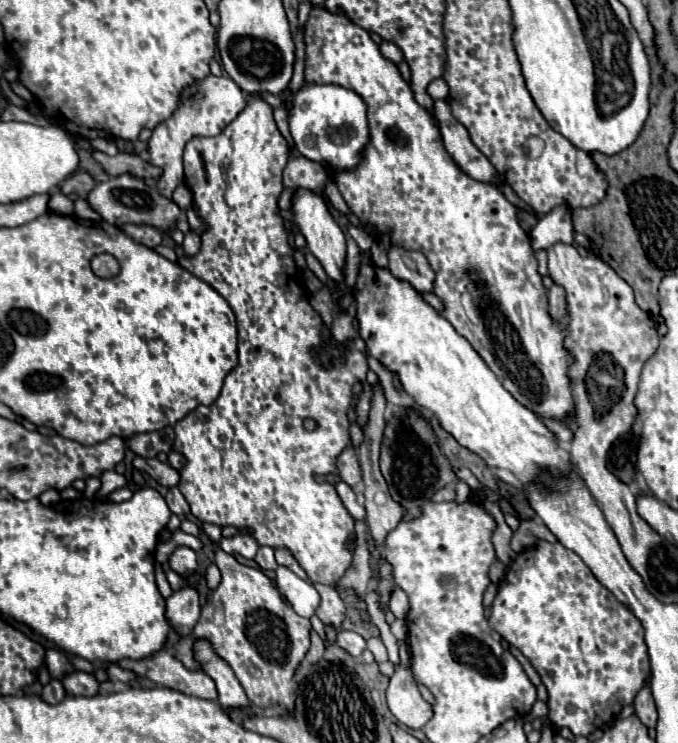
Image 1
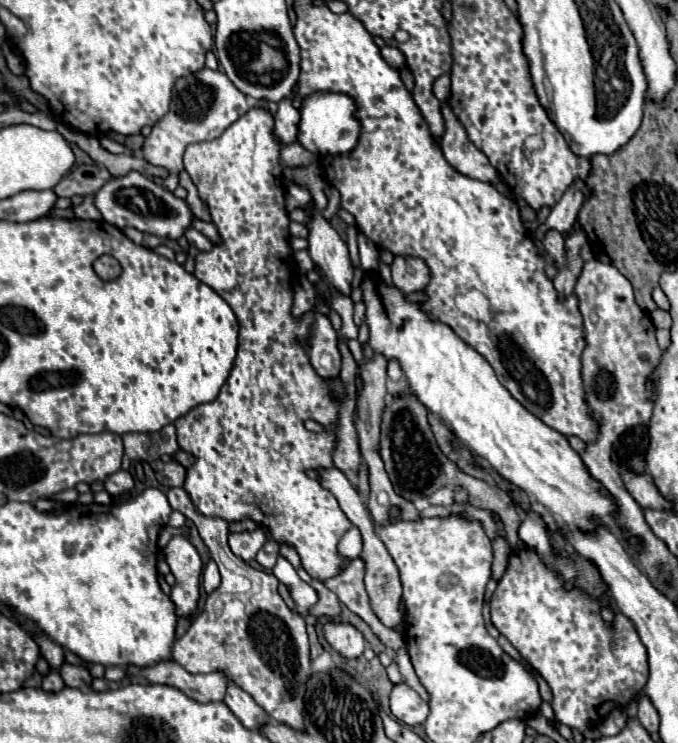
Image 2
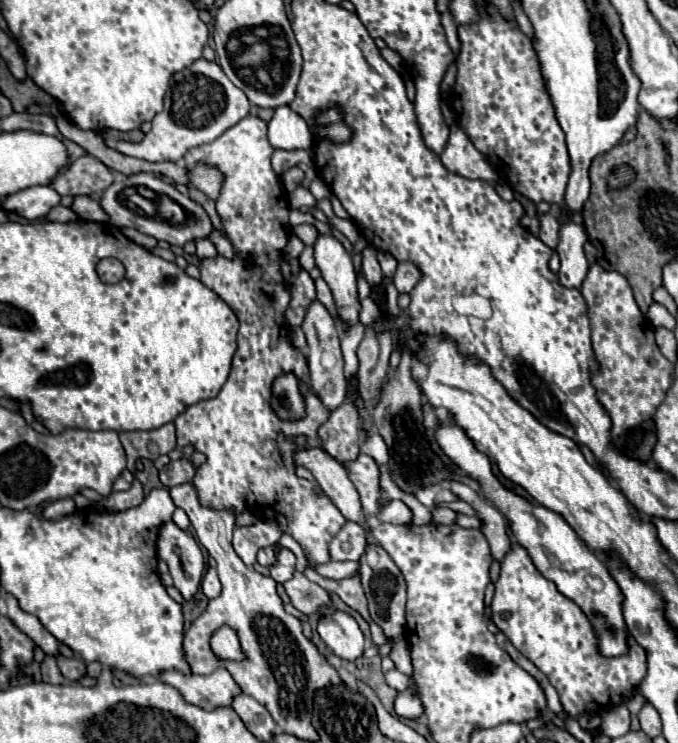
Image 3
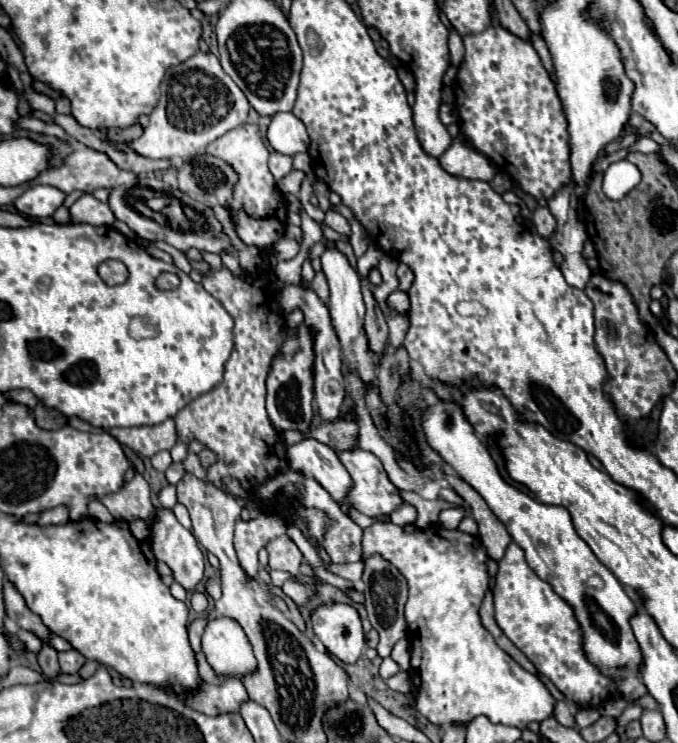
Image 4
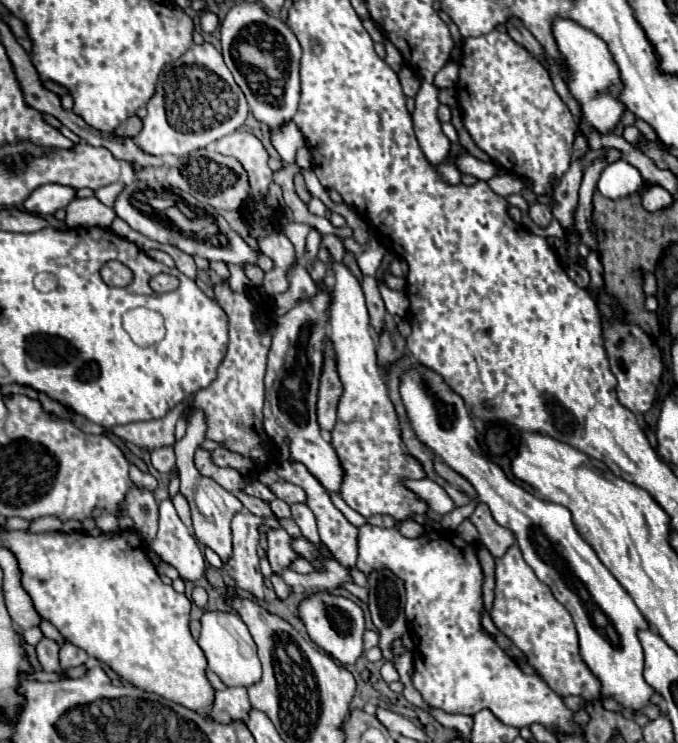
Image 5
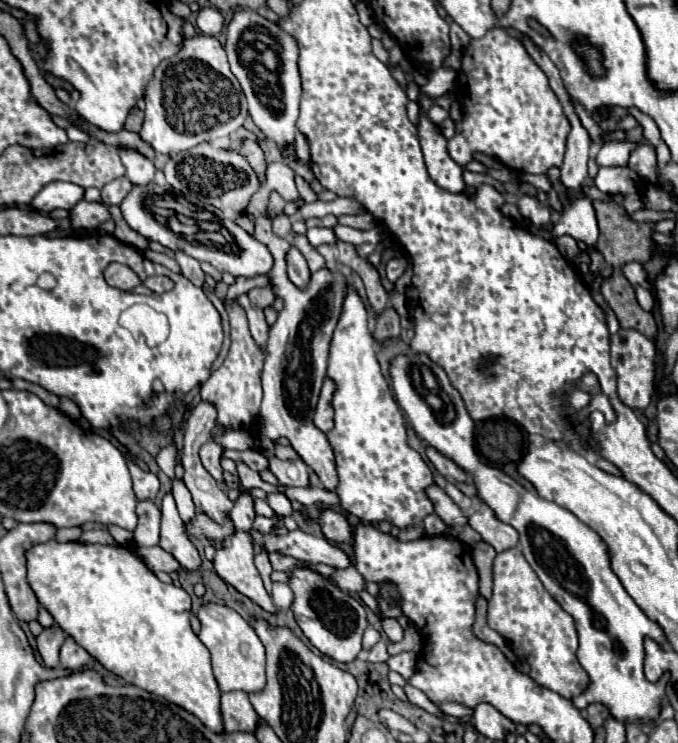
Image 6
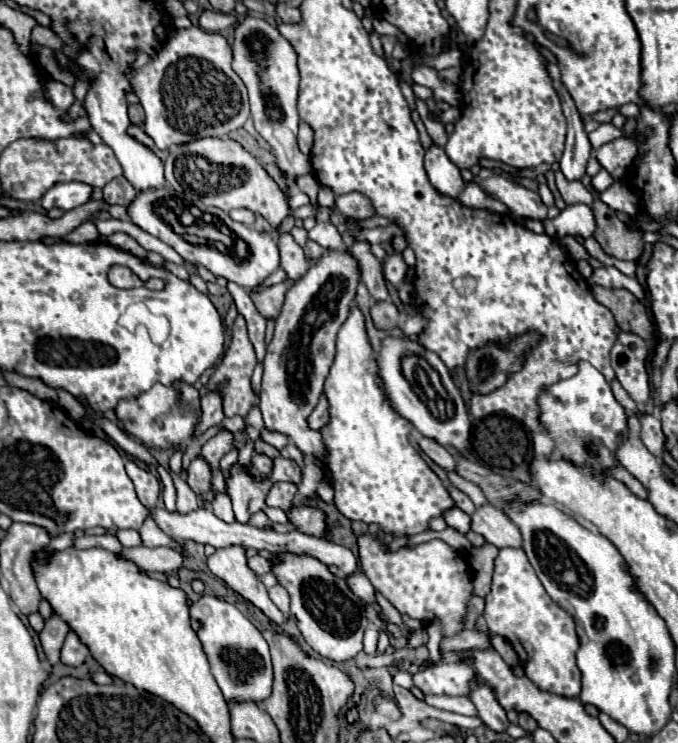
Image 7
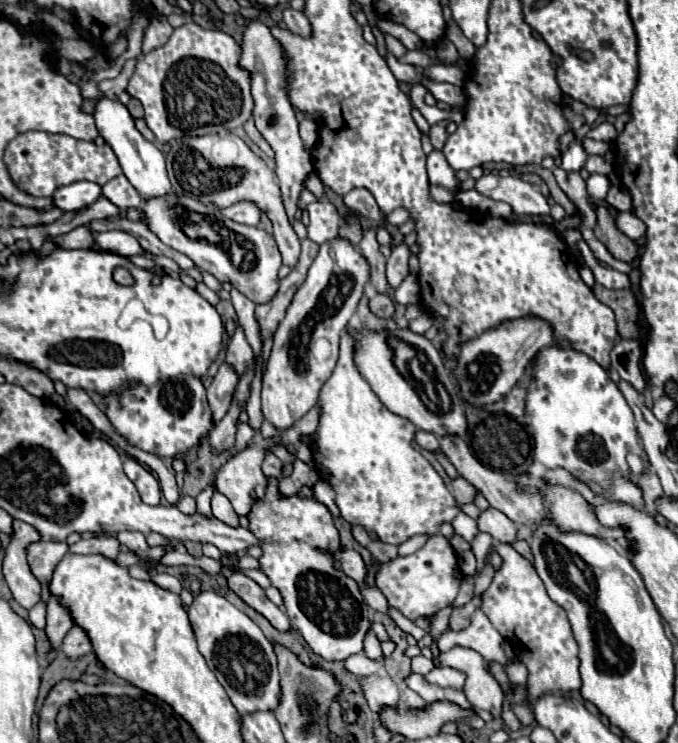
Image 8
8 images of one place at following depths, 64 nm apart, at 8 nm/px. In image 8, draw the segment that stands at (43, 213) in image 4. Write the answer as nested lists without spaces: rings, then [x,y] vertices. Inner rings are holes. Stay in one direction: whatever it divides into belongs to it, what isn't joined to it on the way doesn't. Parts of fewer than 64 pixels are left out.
[[[72,182],[68,186],[60,186],[54,194],[52,194],[52,202],[60,208],[60,210],[70,210],[76,212],[80,208],[90,206],[98,196],[102,194],[102,188],[98,184],[92,182]]]

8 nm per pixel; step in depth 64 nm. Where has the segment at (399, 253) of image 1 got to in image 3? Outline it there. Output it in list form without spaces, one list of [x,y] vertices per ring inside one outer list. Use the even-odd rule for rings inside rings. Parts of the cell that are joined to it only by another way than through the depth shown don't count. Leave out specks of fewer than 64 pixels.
[[[400,262],[398,268],[396,268],[396,272],[394,272],[394,284],[396,284],[396,288],[398,288],[400,294],[412,292],[420,278],[422,278],[422,272],[412,262]]]

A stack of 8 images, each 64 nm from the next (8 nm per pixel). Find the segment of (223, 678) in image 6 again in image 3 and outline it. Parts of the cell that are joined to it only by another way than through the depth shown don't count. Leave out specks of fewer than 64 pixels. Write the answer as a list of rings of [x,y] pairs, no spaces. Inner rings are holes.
[[[220,628],[212,640],[212,650],[218,658],[222,660],[242,660],[244,654],[240,652],[240,642],[238,642],[238,636],[236,632],[232,632],[232,628]]]

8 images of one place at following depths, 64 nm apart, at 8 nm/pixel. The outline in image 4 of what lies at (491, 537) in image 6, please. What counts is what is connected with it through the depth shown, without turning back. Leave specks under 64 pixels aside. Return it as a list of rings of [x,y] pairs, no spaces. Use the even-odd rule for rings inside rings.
[[[446,476],[448,484],[452,486],[452,490],[462,496],[462,500],[472,508],[472,516],[478,522],[478,536],[482,540],[482,544],[488,550],[488,556],[492,560],[500,560],[510,544],[510,534],[506,530],[506,526],[498,520],[498,516],[488,508],[488,504],[482,500],[482,496],[462,478],[456,476]]]

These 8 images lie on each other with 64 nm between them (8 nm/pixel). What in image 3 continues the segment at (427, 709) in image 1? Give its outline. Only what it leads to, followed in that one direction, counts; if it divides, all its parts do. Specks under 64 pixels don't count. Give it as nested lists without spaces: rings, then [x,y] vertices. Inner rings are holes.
[[[402,690],[398,692],[396,696],[396,712],[400,718],[406,718],[406,720],[416,720],[424,714],[424,706],[422,706],[422,700],[418,696],[416,690]]]

